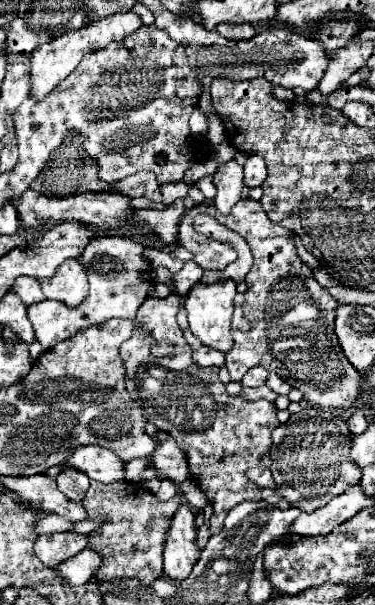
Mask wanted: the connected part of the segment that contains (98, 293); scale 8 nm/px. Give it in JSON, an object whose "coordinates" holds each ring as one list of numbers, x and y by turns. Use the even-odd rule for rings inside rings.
{"coordinates":[[102,236,94,238,82,252,80,264,86,274,92,278,92,288,88,298,76,306,68,308,64,302,42,300,38,304,28,306,28,318,34,324,36,340,44,346,44,350,52,348,52,344,64,340,72,332,86,328,88,324,100,324,110,318,134,320,140,304,148,298,148,290,152,286,152,266,144,258,144,246,126,236]]}

